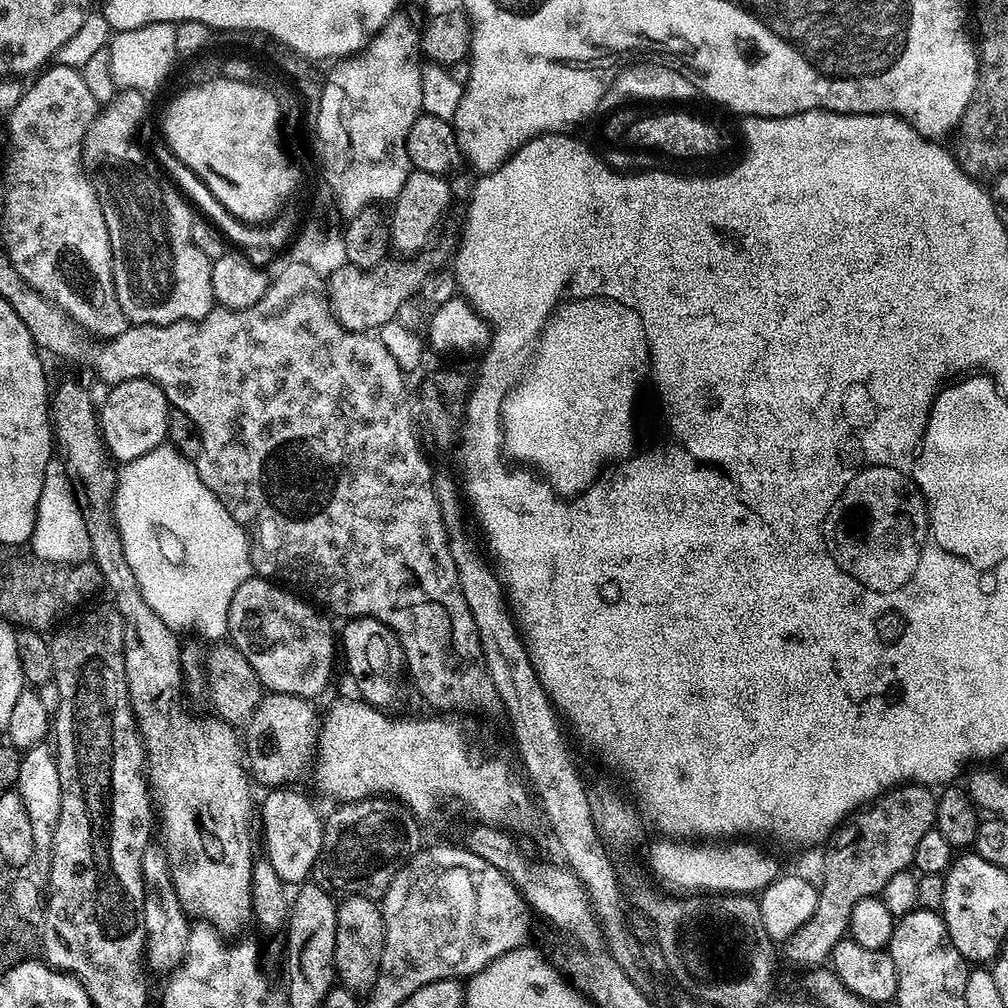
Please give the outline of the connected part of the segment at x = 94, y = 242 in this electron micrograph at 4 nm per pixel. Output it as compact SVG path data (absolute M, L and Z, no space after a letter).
M56 62L45 67L33 80L36 81L23 89L17 104L6 116L8 140L12 143L8 169L4 172L4 180L8 183L8 193L4 196L4 208L8 211L6 255L30 287L55 302L89 332L100 338L117 336L130 327L130 321L122 306L118 306L118 294L114 290L106 218L102 218L102 206L92 179L84 171L84 139L96 121L98 105L79 68Z

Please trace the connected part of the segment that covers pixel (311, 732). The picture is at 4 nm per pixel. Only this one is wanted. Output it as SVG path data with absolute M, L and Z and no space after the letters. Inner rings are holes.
M268 692L261 695L260 704L246 725L246 760L251 775L260 784L268 784L269 789L292 786L313 767L318 752L318 737L322 720L316 716L316 708L311 699L291 696L281 692ZM252 763L252 768L251 764ZM256 775L256 776L255 776Z

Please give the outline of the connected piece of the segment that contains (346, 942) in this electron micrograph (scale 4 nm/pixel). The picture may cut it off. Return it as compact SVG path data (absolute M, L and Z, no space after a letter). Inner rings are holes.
M349 895L339 901L336 917L336 974L339 983L354 993L367 994L375 986L382 962L384 924L381 905L366 896Z

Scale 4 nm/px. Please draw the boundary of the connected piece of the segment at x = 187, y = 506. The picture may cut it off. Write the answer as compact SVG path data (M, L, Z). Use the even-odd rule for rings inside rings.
M171 446L155 448L150 450L150 454L142 454L142 458L127 461L119 469L116 478L116 503L114 507L116 510L116 525L122 534L122 546L126 550L126 562L130 562L130 570L134 570L134 578L138 578L142 598L146 598L150 610L154 610L154 614L158 614L158 618L162 618L162 622L166 622L168 628L173 630L193 628L198 635L205 636L205 638L200 637L205 641L223 641L228 636L228 615L230 614L230 602L234 598L234 590L238 590L238 586L242 586L242 582L249 580L254 572L252 545L244 525L230 514L230 510L226 510L226 506L222 506L222 502L209 490L206 482L202 482L195 463L185 458L177 448Z

